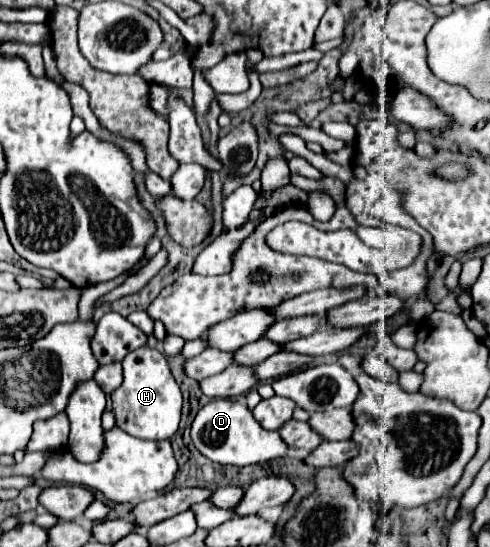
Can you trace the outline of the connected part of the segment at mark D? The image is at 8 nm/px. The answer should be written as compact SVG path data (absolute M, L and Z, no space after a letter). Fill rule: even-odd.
M212 399L208 405L204 405L192 423L190 435L196 449L204 457L222 465L244 467L244 465L264 463L276 457L284 457L288 449L276 431L266 431L252 417L252 411L244 403L232 399Z

